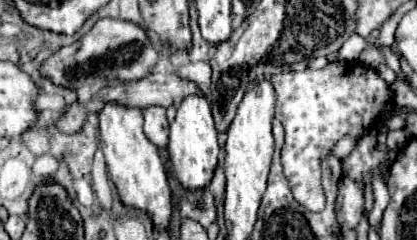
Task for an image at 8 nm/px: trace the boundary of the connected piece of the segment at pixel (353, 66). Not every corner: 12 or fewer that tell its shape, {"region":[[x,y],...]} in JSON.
{"region":[[359,63],[273,75],[281,163],[299,205],[325,209],[321,159],[393,103]]}

